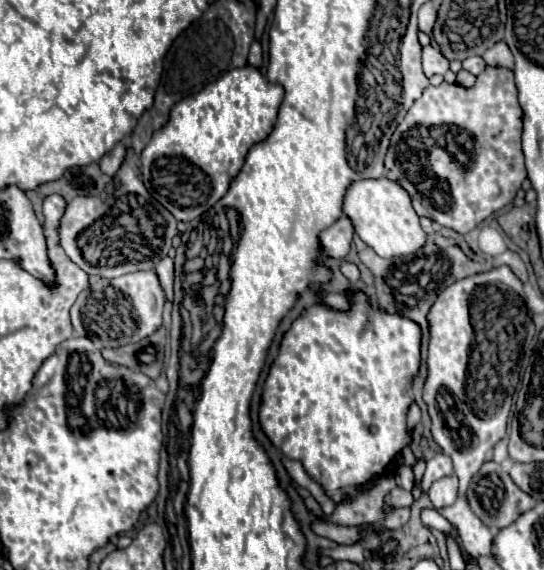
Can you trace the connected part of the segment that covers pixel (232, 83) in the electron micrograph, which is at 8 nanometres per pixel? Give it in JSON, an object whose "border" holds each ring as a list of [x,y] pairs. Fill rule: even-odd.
{"border":[[[253,65],[231,69],[193,97],[173,105],[169,121],[141,151],[141,177],[147,191],[177,219],[191,221],[213,207],[243,167],[251,145],[273,131],[283,89],[269,83]]]}

